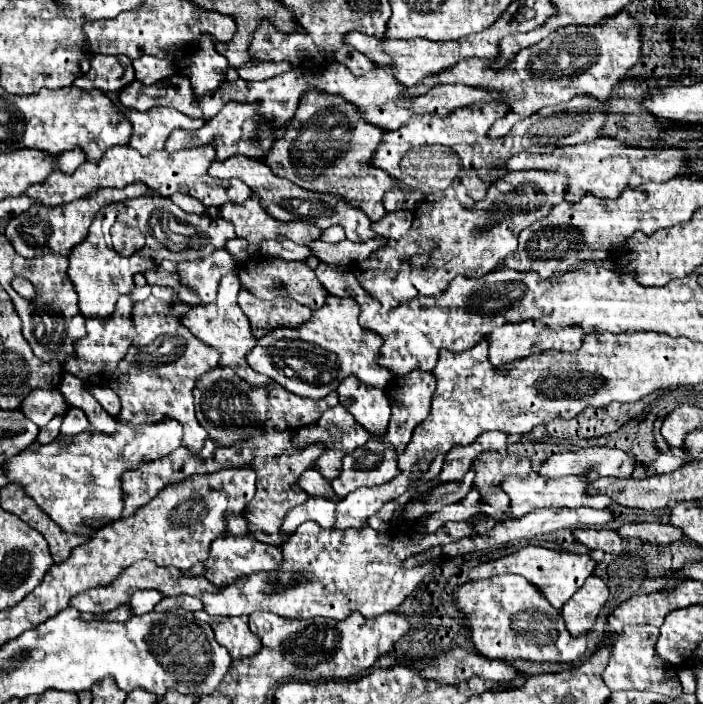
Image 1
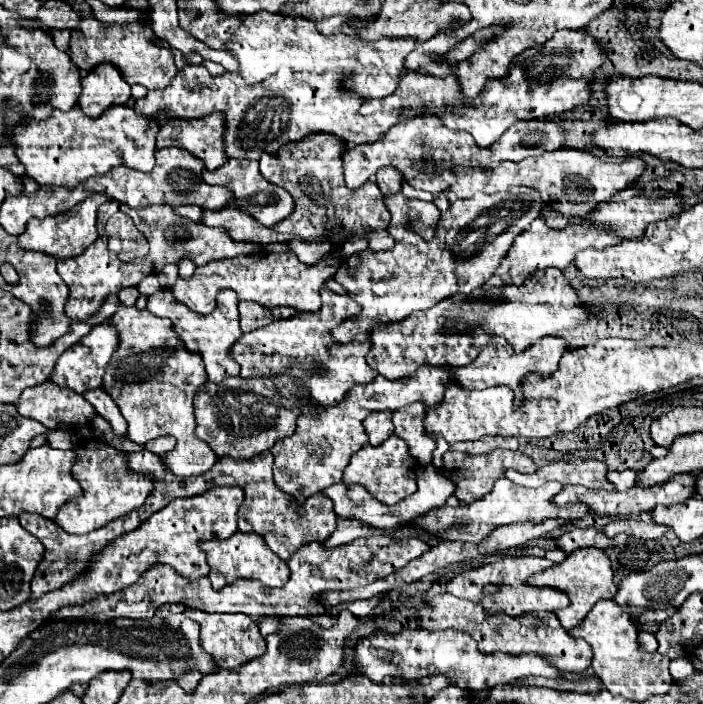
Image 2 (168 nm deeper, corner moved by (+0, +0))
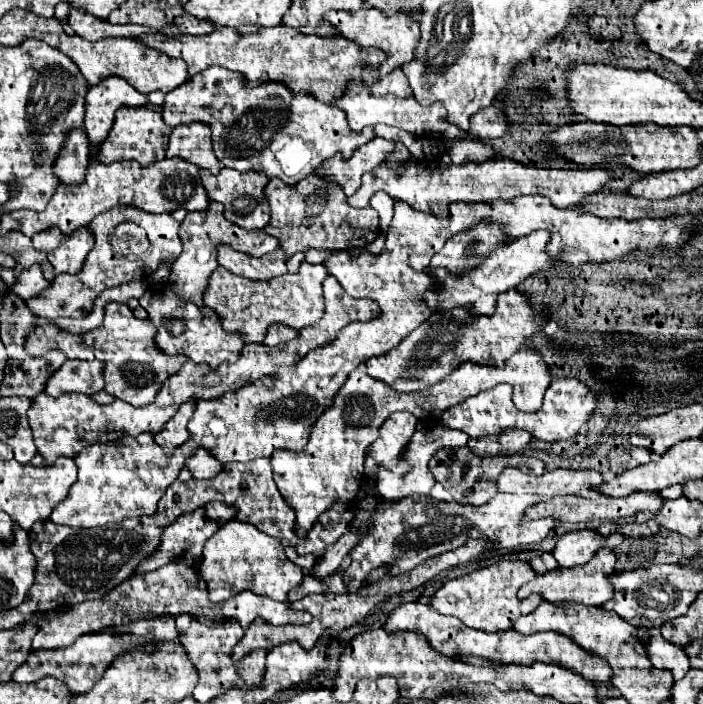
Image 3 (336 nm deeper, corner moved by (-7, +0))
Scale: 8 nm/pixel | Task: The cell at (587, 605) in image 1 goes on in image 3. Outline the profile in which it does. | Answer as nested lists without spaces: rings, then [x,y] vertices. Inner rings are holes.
[[[599,549],[593,559],[585,565],[579,567],[557,567],[553,571],[547,571],[539,577],[535,577],[533,581],[525,583],[519,589],[519,597],[525,599],[531,593],[539,593],[543,595],[545,601],[553,603],[553,605],[561,605],[561,603],[583,603],[583,605],[591,605],[591,607],[599,607],[614,595],[614,590],[611,588],[611,575],[615,571],[615,553],[611,549]]]

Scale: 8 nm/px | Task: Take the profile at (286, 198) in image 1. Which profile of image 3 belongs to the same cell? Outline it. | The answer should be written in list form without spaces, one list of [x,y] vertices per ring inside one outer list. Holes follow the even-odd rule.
[[[201,169],[201,179],[203,179],[203,185],[207,189],[207,195],[211,201],[221,201],[225,205],[225,211],[223,215],[237,223],[239,227],[245,227],[245,229],[263,229],[269,219],[271,219],[271,211],[269,211],[269,205],[267,205],[267,199],[263,195],[263,189],[269,181],[269,177],[263,173],[263,171],[245,171],[245,173],[239,173],[235,169],[221,169],[217,175],[211,175],[207,169]]]

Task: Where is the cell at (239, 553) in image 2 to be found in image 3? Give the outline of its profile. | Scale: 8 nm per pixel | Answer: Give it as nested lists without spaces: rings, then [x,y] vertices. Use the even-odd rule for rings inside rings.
[[[235,519],[231,523],[223,523],[207,539],[203,547],[203,561],[199,565],[199,573],[207,581],[209,599],[213,603],[229,599],[231,595],[237,595],[245,589],[259,595],[267,595],[275,601],[283,601],[287,597],[287,591],[299,587],[303,577],[303,569],[287,559],[283,545],[277,539],[271,539],[253,525]]]

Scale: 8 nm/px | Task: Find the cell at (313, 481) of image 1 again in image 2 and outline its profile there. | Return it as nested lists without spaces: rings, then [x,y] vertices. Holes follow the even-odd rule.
[[[426,465],[422,467],[418,473],[418,491],[408,495],[408,499],[402,499],[396,505],[384,505],[378,499],[372,499],[372,495],[368,495],[368,491],[364,491],[364,487],[358,485],[346,485],[346,483],[336,483],[332,487],[328,487],[324,491],[324,495],[328,495],[334,501],[334,511],[338,517],[342,519],[356,519],[368,527],[376,527],[376,529],[396,529],[396,527],[404,527],[406,523],[410,523],[412,519],[428,513],[434,507],[442,507],[446,503],[446,499],[450,495],[454,495],[454,483],[450,479],[446,479],[444,475],[440,475],[438,471],[434,471],[434,467]]]

